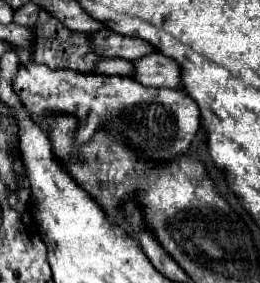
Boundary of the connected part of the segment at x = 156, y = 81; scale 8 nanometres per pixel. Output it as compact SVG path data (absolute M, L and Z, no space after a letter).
M151 53L135 61L135 79L145 87L183 89L179 63L161 53Z

